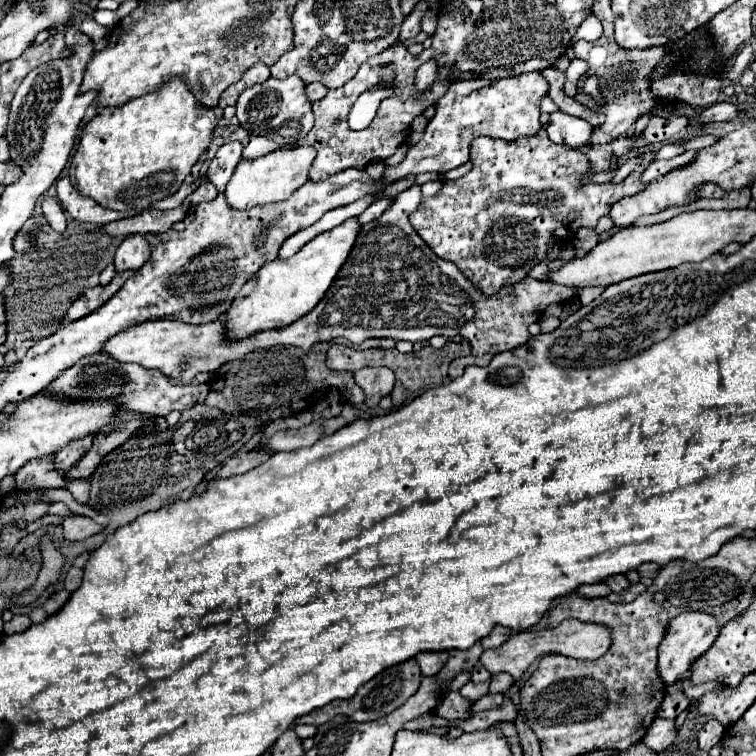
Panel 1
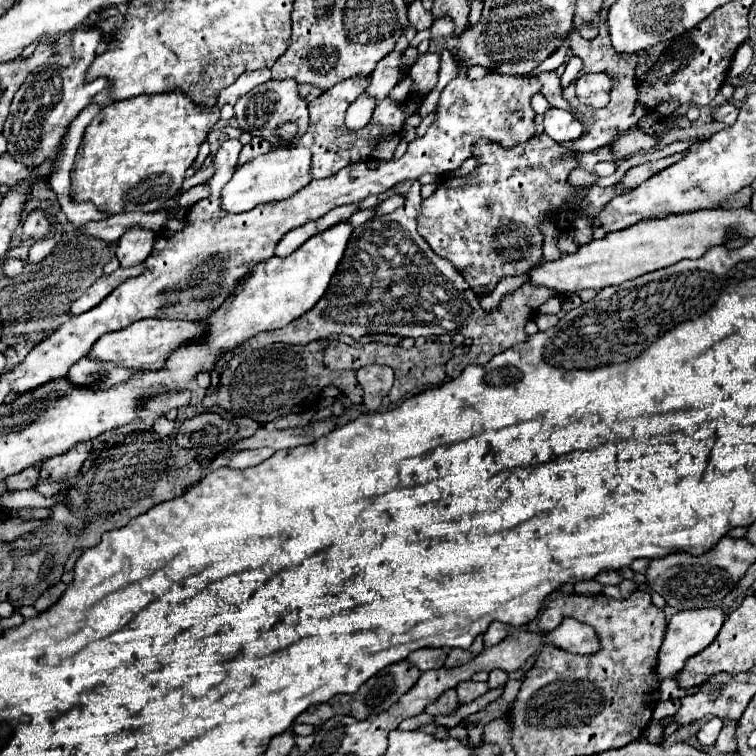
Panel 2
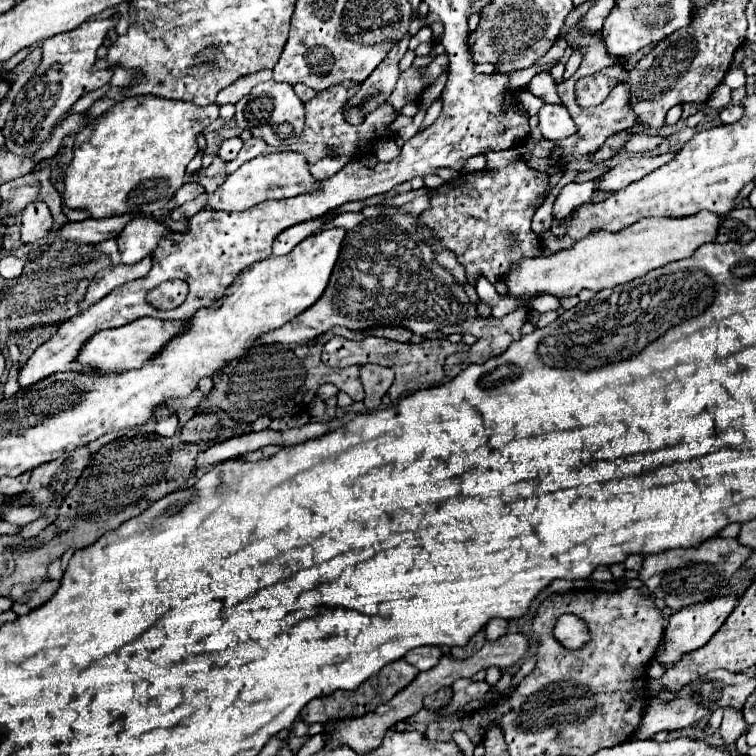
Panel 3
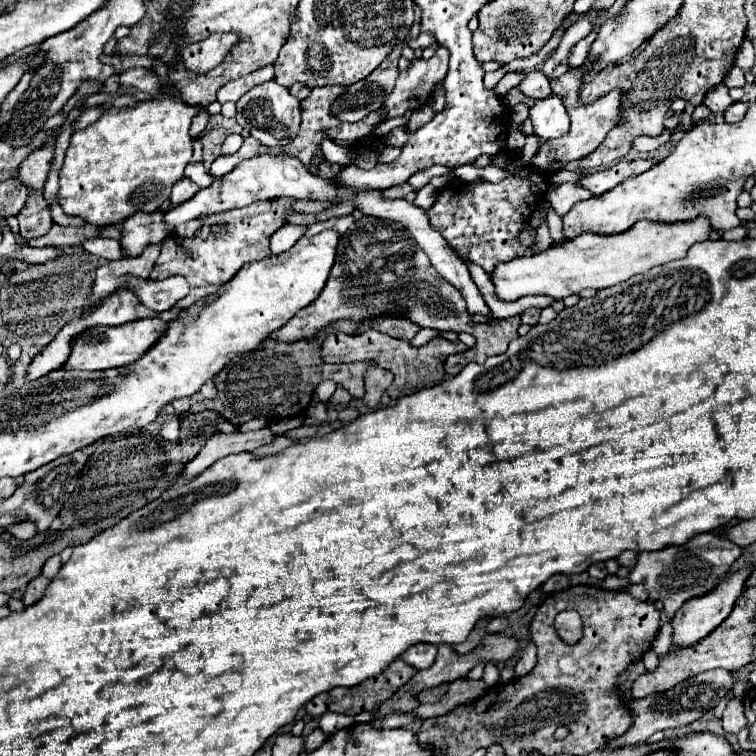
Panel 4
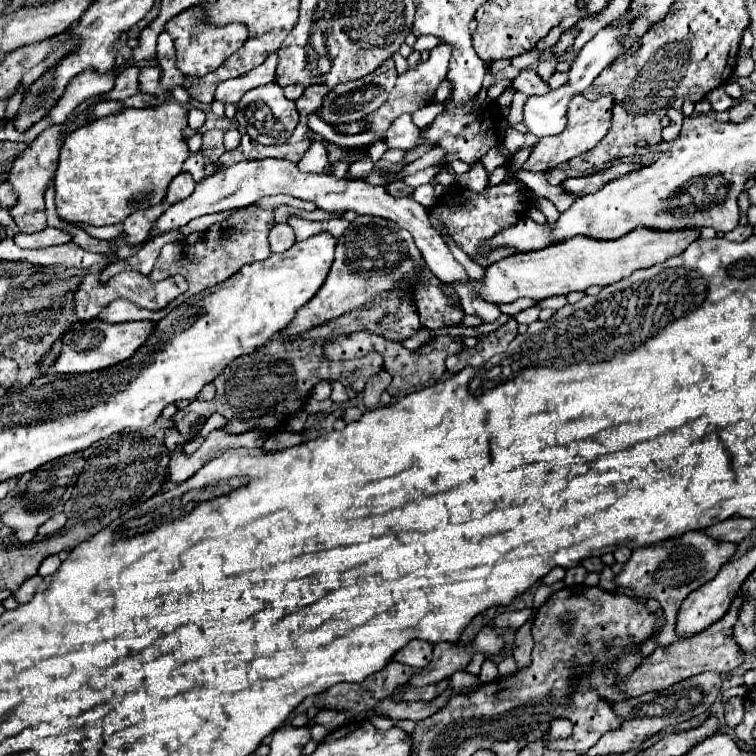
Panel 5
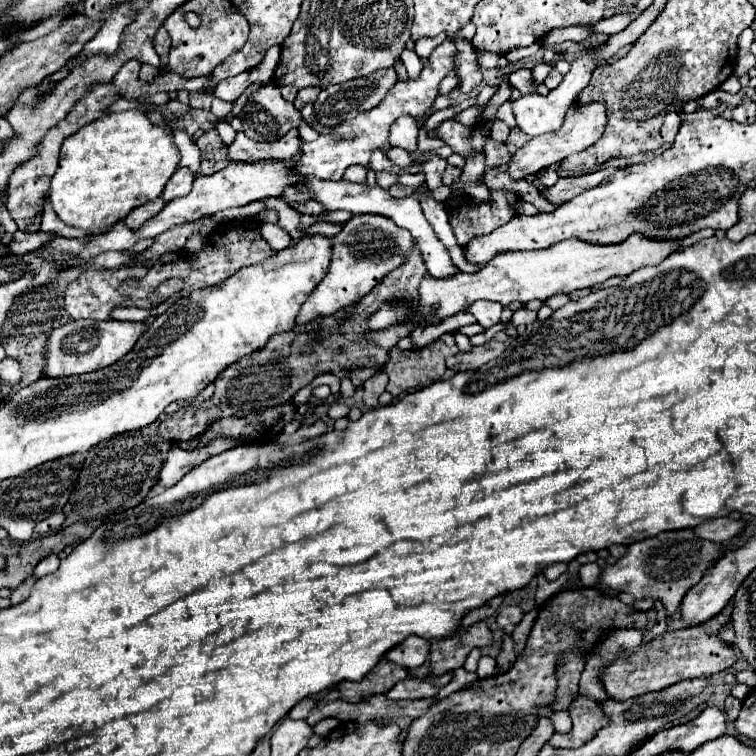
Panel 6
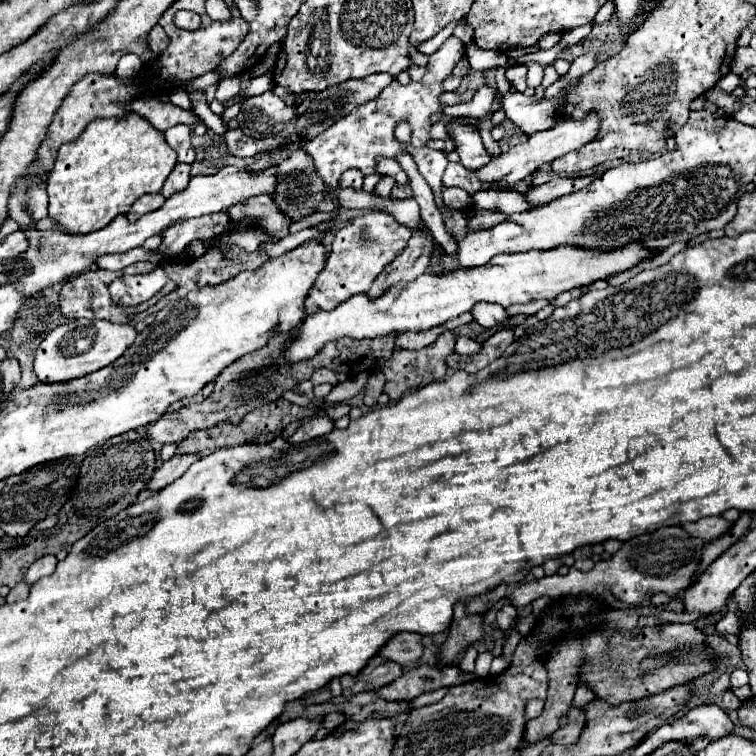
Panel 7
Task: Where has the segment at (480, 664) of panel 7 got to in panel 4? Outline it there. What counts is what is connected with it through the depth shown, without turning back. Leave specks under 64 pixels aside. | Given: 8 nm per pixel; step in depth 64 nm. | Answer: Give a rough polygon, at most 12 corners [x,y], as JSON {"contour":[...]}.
{"contour":[[486,664],[482,680],[496,686],[500,680],[496,664]]}

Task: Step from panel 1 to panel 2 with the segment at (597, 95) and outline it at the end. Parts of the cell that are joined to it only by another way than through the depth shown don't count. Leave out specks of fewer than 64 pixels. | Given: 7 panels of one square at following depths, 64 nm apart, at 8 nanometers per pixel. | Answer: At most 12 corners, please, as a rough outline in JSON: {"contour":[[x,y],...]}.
{"contour":[[584,74],[576,80],[582,104],[604,108],[612,76]]}

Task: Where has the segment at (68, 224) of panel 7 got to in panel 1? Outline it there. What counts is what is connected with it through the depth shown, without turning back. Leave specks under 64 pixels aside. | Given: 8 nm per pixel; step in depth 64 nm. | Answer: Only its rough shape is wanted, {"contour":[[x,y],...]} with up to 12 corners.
{"contour":[[180,78],[102,108],[72,182],[118,212],[178,192],[220,107]]}

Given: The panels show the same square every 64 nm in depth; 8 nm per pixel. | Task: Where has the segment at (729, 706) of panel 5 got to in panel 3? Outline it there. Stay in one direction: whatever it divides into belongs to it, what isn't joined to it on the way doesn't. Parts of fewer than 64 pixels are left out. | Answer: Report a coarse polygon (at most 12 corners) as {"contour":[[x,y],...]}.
{"contour":[[724,710],[720,734],[736,742],[748,728],[740,710]]}

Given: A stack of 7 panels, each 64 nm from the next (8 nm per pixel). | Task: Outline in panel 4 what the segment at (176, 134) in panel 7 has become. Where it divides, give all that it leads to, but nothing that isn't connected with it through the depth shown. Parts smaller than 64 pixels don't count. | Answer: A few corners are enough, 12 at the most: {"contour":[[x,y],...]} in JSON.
{"contour":[[192,162],[184,174],[192,178],[198,186],[206,186],[214,180],[206,174],[202,162]]}

